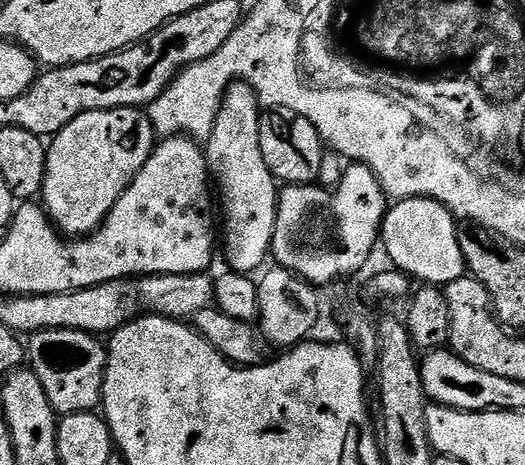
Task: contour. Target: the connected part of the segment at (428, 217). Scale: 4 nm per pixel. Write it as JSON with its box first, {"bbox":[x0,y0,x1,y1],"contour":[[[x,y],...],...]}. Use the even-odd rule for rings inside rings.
{"bbox":[380,198,466,288],"contour":[[[401,198],[395,204],[389,205],[388,213],[384,215],[384,223],[380,225],[382,250],[388,253],[393,267],[408,275],[417,283],[446,288],[454,280],[465,277],[466,267],[460,247],[458,222],[452,211],[444,209],[443,204],[433,198]]]}

